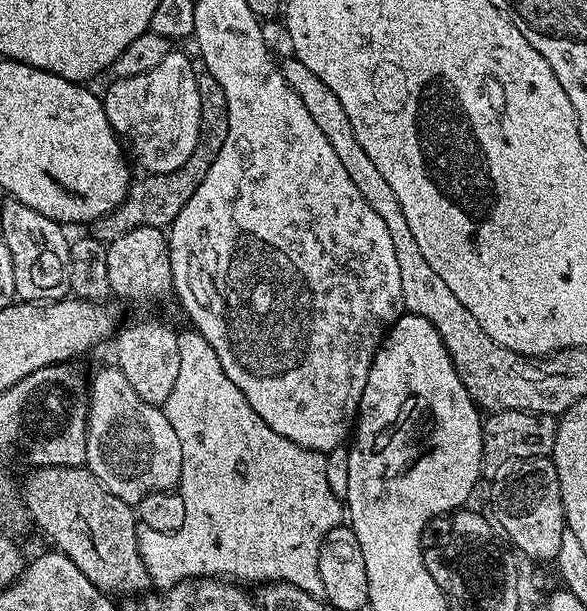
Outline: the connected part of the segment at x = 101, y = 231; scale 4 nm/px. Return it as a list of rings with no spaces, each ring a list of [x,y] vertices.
[[[199,71],[196,86],[200,90],[200,130],[196,150],[190,155],[188,162],[180,166],[180,170],[146,174],[141,177],[143,180],[135,179],[121,206],[113,208],[109,214],[89,225],[89,235],[100,243],[109,246],[116,238],[120,238],[120,234],[136,230],[140,226],[169,229],[176,214],[184,210],[184,202],[188,202],[188,198],[196,194],[196,186],[204,182],[204,174],[208,174],[212,162],[216,162],[216,154],[220,154],[220,146],[224,146],[224,138],[228,138],[228,106],[224,102],[224,90],[220,90],[220,82],[216,82],[210,72]]]

